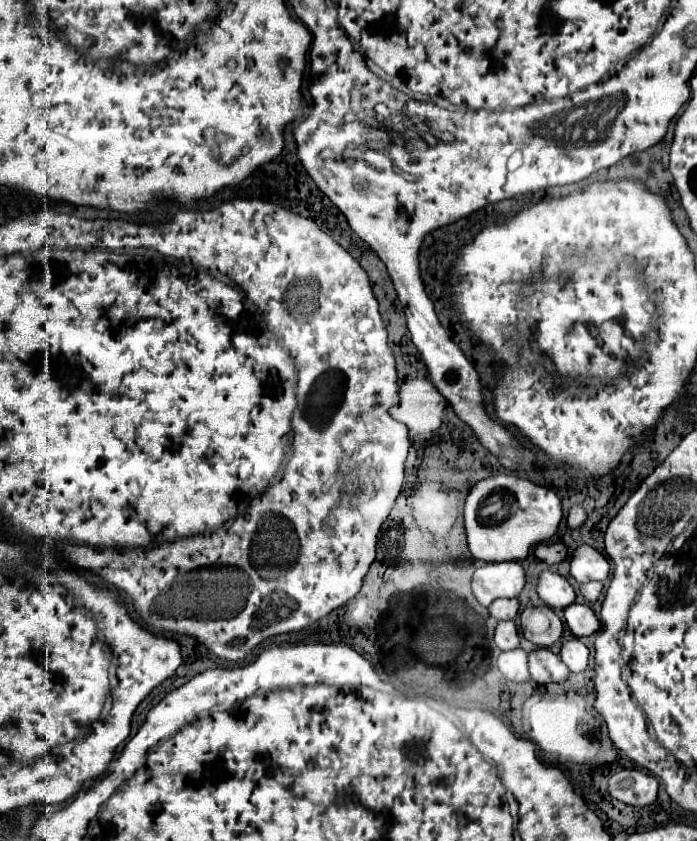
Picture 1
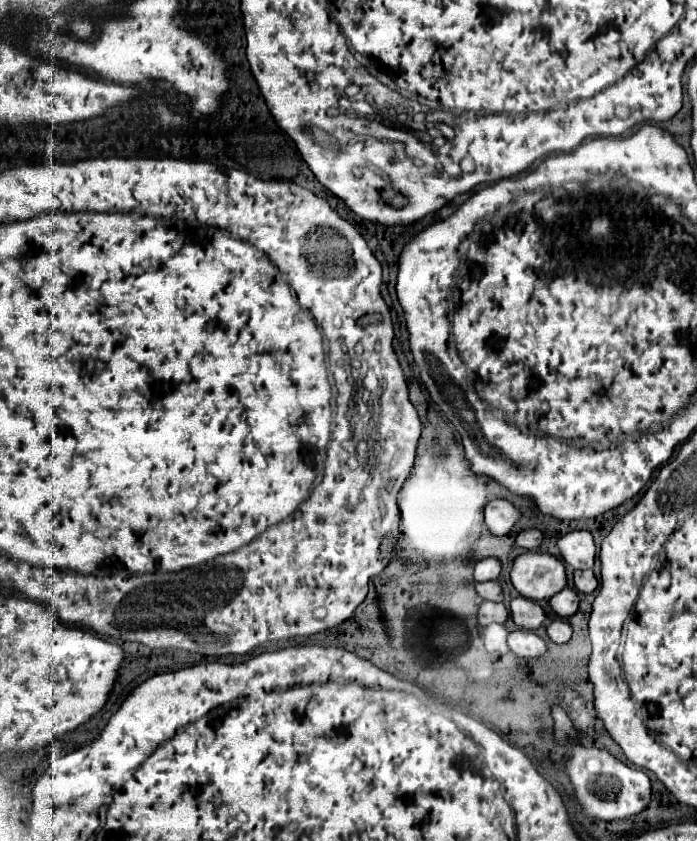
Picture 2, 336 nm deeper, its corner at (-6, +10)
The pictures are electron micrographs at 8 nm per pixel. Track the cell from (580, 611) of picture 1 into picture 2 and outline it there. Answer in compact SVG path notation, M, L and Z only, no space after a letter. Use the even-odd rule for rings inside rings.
M564 588L562 592L554 594L550 598L550 606L552 610L560 616L560 618L570 618L574 616L578 610L580 610L580 598L578 598L578 592L570 590L570 588Z

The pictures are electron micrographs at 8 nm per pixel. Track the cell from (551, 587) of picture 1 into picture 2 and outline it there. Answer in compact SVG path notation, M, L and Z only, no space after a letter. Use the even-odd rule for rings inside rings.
M524 552L514 560L510 580L530 600L550 600L566 588L564 564L546 552Z

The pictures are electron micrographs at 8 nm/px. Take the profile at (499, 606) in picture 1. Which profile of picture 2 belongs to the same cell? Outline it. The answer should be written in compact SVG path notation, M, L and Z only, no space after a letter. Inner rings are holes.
M496 580L478 582L478 584L476 584L476 592L478 592L484 600L492 600L492 602L502 602L502 600L504 600L502 586L500 586Z

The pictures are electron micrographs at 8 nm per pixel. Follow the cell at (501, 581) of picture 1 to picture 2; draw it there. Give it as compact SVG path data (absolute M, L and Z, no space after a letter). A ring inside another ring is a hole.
M484 558L476 562L474 568L474 580L476 582L486 582L486 580L498 580L502 572L502 564L498 558Z

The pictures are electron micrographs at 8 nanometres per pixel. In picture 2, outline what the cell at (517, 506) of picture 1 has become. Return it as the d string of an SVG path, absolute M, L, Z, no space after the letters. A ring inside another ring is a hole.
M494 498L486 504L486 526L494 536L506 536L520 518L522 512L506 498Z

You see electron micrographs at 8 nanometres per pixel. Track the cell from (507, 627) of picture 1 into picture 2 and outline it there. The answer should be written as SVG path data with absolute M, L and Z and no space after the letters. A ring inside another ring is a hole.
M482 602L480 610L478 610L480 626L492 624L492 622L504 624L508 618L510 618L510 612L508 612L508 608L502 602Z

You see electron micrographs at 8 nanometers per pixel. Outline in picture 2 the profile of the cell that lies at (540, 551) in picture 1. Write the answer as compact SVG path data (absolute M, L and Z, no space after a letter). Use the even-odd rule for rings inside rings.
M522 530L516 536L516 544L524 550L536 550L542 542L542 532L540 530Z

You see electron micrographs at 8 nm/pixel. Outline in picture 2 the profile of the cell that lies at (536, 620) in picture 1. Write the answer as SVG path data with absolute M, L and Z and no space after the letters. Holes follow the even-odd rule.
M518 596L518 598L512 600L510 616L512 616L516 626L528 628L528 630L538 630L548 618L546 610L538 602L524 598L524 596Z

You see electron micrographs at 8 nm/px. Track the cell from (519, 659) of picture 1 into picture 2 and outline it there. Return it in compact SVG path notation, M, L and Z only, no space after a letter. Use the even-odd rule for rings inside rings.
M490 624L484 628L484 646L492 654L506 654L508 648L508 630L504 624Z

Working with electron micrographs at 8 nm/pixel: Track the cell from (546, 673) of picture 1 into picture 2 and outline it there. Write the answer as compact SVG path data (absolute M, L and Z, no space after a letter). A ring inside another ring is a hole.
M516 630L508 636L510 650L520 658L540 658L546 654L546 642L536 632L522 632Z

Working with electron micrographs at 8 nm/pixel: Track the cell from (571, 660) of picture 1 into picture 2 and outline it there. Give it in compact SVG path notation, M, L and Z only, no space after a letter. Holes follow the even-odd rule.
M562 618L552 620L552 622L548 624L546 632L548 632L548 636L550 636L550 640L552 640L554 644L566 644L566 642L572 638L572 626L570 626L566 620L562 620Z

